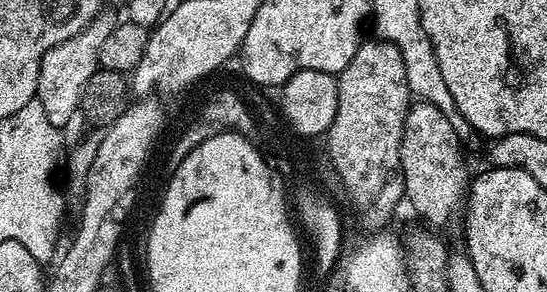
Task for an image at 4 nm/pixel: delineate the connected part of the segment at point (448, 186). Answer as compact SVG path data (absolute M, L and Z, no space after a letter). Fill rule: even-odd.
M418 101L411 106L404 121L404 133L400 141L400 165L406 190L404 199L407 204L410 202L414 206L415 213L422 218L419 220L434 229L448 226L457 215L459 218L466 202L468 175L466 179L466 163L462 160L462 147L458 143L461 143L459 135L452 131L451 123L447 122L440 109L436 109L436 105Z

